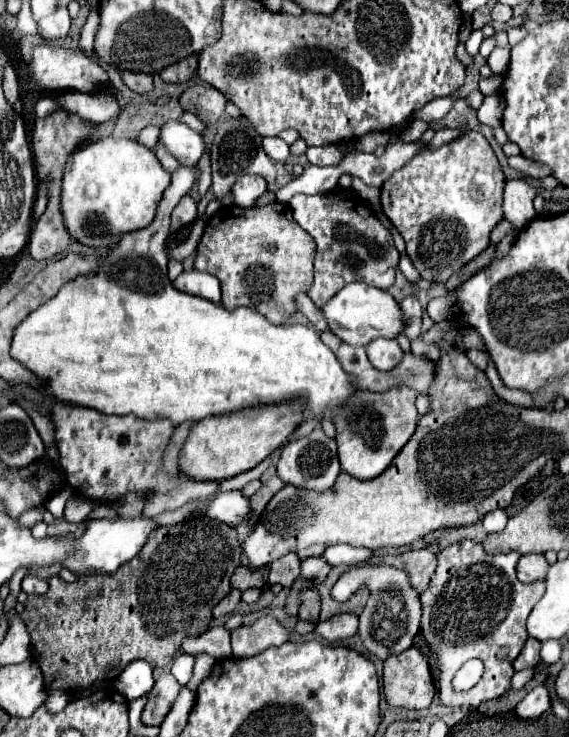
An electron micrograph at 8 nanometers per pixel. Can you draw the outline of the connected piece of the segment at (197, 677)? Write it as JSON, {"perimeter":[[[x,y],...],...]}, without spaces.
{"perimeter":[[[202,653],[202,655],[198,655],[198,657],[196,657],[196,665],[194,665],[194,677],[192,677],[192,679],[190,679],[190,683],[188,683],[190,691],[194,691],[194,693],[196,693],[198,683],[210,675],[214,661],[216,661],[216,659],[214,659],[212,655],[206,655],[206,653]]]}

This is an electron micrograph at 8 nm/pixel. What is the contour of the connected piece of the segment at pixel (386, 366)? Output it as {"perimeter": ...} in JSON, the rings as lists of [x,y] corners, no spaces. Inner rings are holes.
{"perimeter":[[[376,339],[366,347],[366,353],[378,371],[392,371],[404,355],[394,339]]]}

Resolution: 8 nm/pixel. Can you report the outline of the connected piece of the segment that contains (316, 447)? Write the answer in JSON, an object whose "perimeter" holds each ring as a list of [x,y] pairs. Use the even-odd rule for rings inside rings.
{"perimeter":[[[316,427],[310,435],[294,439],[282,447],[282,457],[278,461],[278,477],[284,483],[312,489],[312,491],[324,491],[334,485],[338,473],[340,473],[340,463],[336,453],[336,441],[326,437],[320,427]]]}

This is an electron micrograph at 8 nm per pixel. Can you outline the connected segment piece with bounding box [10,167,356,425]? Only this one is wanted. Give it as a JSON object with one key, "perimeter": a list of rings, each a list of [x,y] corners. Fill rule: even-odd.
{"perimeter":[[[178,167],[172,173],[172,183],[170,187],[164,191],[164,197],[158,205],[158,213],[156,219],[138,231],[126,233],[120,243],[104,257],[104,261],[98,265],[98,269],[94,273],[80,275],[72,281],[68,281],[54,299],[50,299],[46,305],[38,307],[36,311],[30,313],[30,317],[26,317],[22,321],[22,325],[18,325],[12,333],[12,343],[10,343],[10,355],[20,361],[28,371],[32,371],[36,377],[40,377],[44,381],[42,391],[52,395],[54,399],[62,401],[62,403],[70,403],[70,405],[78,405],[78,407],[90,407],[96,409],[100,413],[106,415],[130,415],[134,413],[136,417],[142,419],[170,419],[174,425],[180,425],[184,421],[202,421],[204,417],[210,415],[222,415],[222,413],[230,413],[242,407],[256,407],[256,405],[270,405],[270,403],[286,403],[290,399],[306,399],[306,413],[324,413],[328,415],[330,411],[334,411],[336,407],[340,407],[340,403],[344,403],[354,391],[356,391],[356,383],[354,379],[340,367],[340,361],[336,359],[336,355],[330,351],[330,347],[326,347],[320,339],[320,333],[306,327],[306,325],[274,325],[270,323],[266,317],[262,317],[260,313],[254,313],[250,309],[238,307],[234,311],[226,311],[222,305],[206,301],[202,297],[196,295],[188,295],[188,293],[180,293],[178,289],[172,287],[168,275],[166,275],[166,237],[170,233],[170,215],[172,209],[178,205],[178,201],[190,191],[194,183],[194,167]]]}

